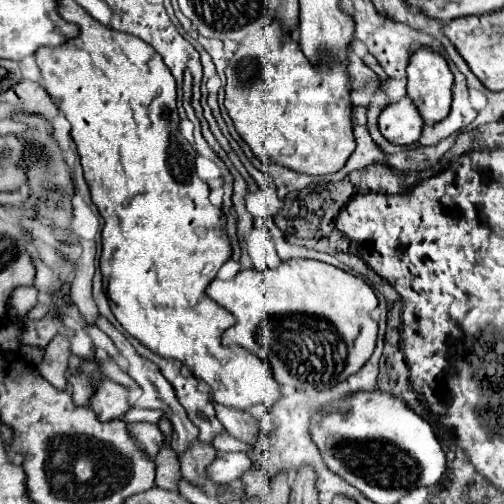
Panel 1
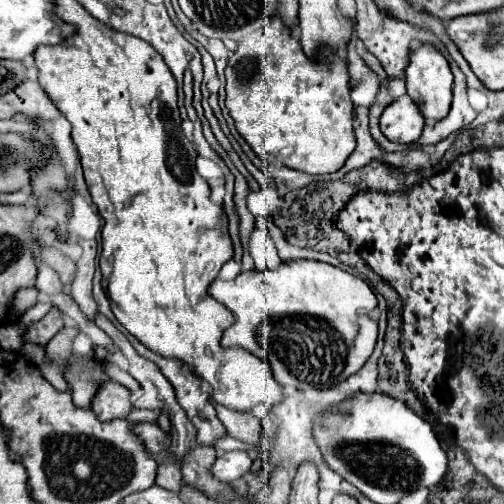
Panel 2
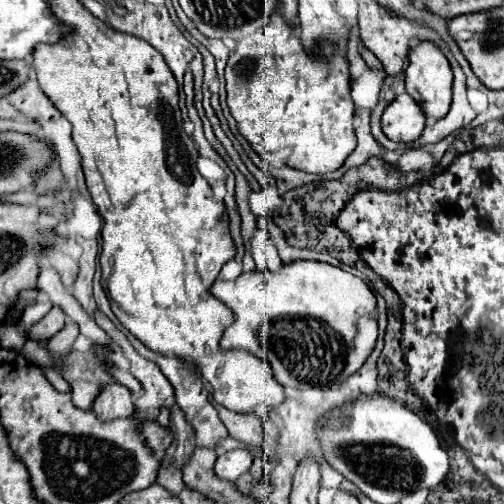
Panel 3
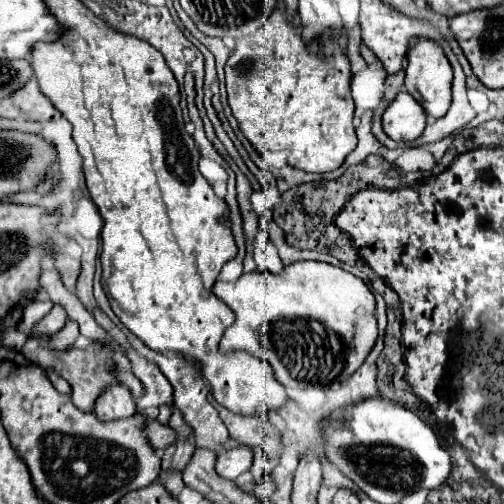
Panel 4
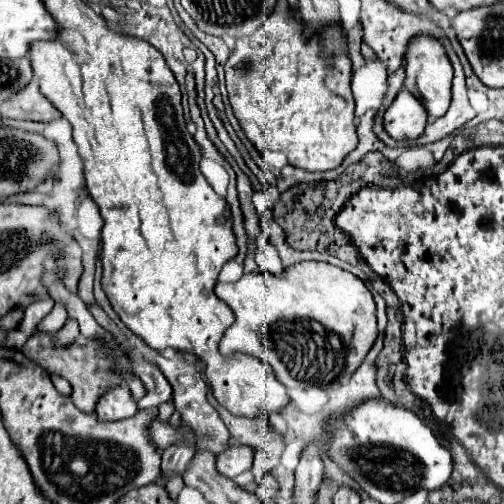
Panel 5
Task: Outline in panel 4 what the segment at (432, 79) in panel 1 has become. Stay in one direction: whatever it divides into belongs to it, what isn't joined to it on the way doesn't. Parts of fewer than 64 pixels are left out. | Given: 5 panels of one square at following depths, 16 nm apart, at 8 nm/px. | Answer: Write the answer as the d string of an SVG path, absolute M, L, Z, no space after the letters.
M430 38L416 40L412 48L408 48L408 66L406 66L406 90L420 100L430 120L442 118L450 108L450 86L452 86L452 66L442 50L442 46Z

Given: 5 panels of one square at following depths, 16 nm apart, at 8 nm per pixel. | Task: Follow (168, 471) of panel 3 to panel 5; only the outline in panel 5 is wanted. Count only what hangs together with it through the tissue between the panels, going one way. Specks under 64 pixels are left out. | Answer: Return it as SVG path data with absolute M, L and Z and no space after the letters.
M182 475L172 476L172 478L168 478L166 484L164 485L167 493L169 494L170 498L175 500L180 493L180 490L184 488L185 484L182 479Z

